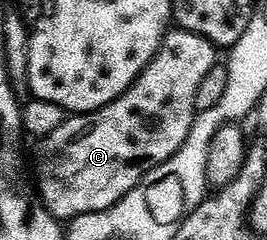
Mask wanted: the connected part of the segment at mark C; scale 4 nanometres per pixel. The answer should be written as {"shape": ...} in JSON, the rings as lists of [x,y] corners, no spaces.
{"shape":[[[182,28],[169,32],[160,51],[140,73],[140,78],[114,103],[96,113],[72,115],[49,137],[39,142],[40,158],[36,161],[36,177],[40,180],[40,200],[61,223],[87,213],[104,212],[115,207],[123,197],[143,182],[151,169],[168,161],[186,143],[198,112],[198,87],[218,64],[218,50],[204,37],[187,33]]]}

